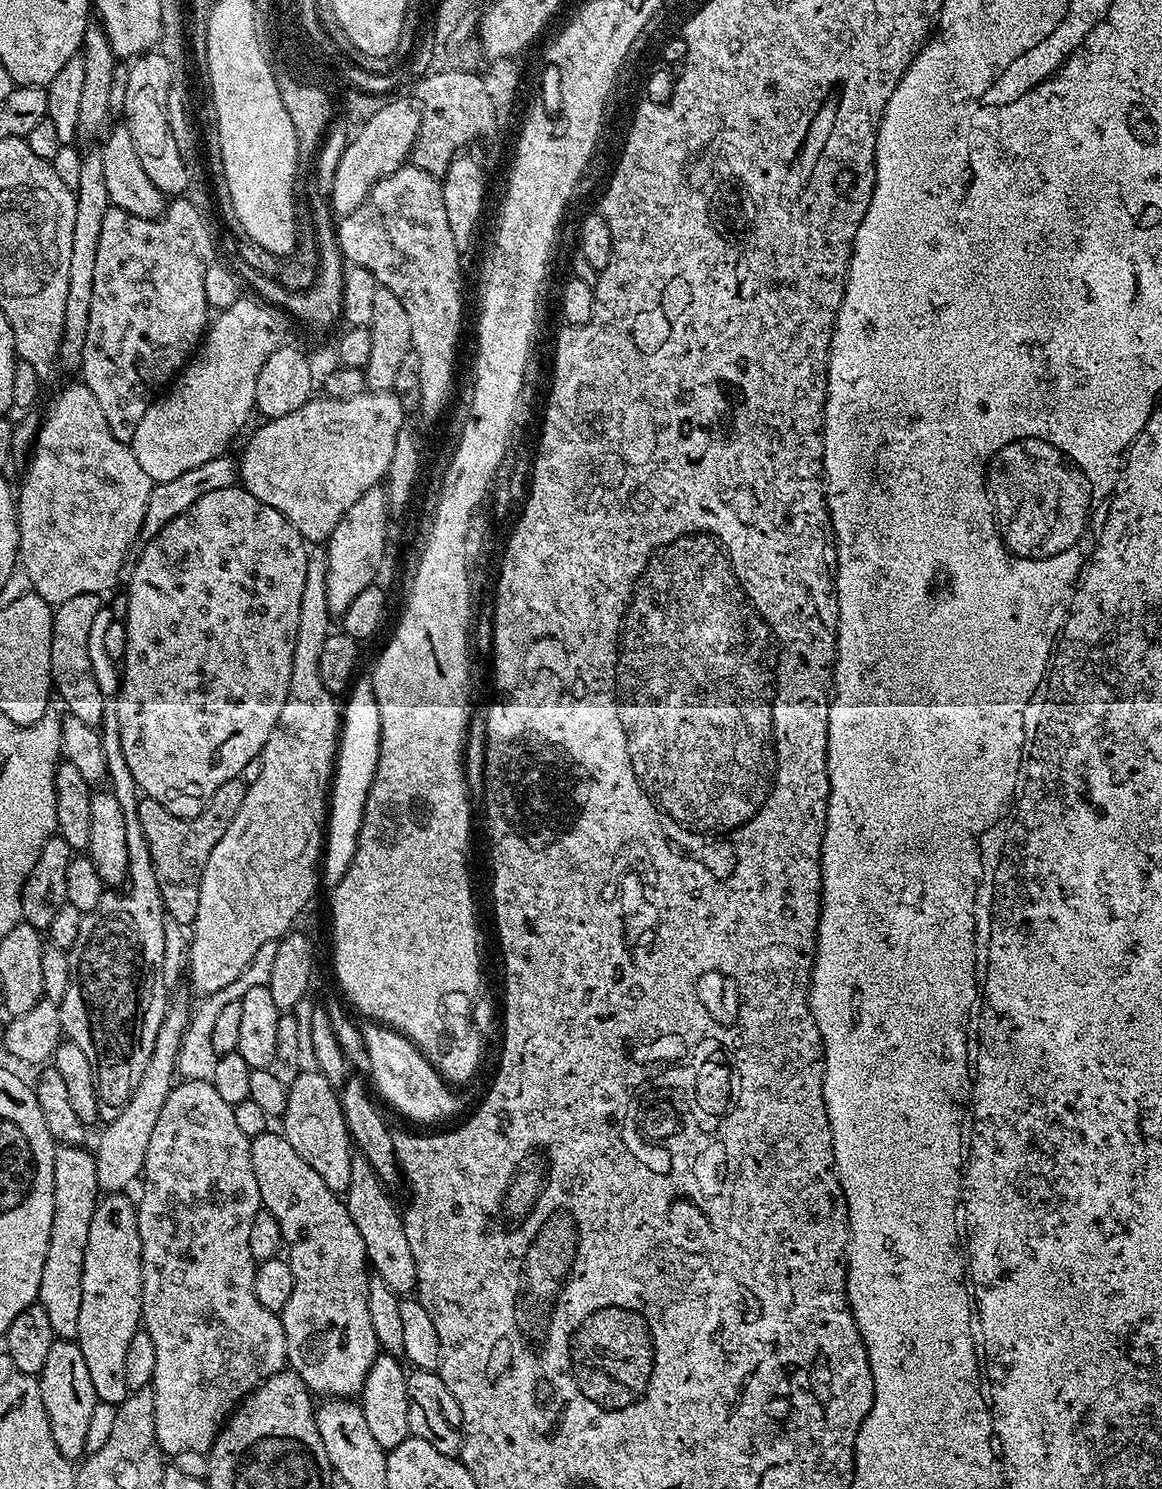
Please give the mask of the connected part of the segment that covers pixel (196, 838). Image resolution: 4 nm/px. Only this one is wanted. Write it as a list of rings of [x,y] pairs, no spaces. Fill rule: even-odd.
[[[237,778],[218,786],[210,802],[197,816],[175,816],[158,802],[144,798],[137,806],[142,834],[146,834],[146,846],[150,846],[150,862],[154,862],[154,878],[158,878],[158,890],[162,894],[167,917],[183,926],[191,926],[198,914],[198,890],[202,882],[202,870],[210,858],[210,850],[222,842],[222,834],[234,822],[238,809],[246,798],[248,785]]]

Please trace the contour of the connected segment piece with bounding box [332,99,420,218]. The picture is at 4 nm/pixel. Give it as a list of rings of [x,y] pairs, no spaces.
[[[392,100],[381,108],[377,107],[373,117],[355,129],[342,154],[342,162],[338,162],[338,170],[334,170],[332,211],[337,217],[354,214],[354,210],[362,206],[362,202],[379,180],[394,174],[394,170],[409,163],[412,147],[420,129],[419,107],[409,100]]]

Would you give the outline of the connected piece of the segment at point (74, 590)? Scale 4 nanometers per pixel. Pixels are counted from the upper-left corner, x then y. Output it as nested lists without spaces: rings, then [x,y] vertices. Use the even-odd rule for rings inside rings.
[[[83,382],[68,384],[52,400],[52,405],[48,408],[48,417],[45,415],[40,422],[40,429],[36,431],[36,442],[30,449],[32,461],[28,464],[28,470],[24,474],[24,485],[18,488],[18,499],[16,502],[16,520],[20,523],[20,554],[18,557],[19,567],[24,568],[24,576],[29,580],[31,591],[35,592],[50,605],[58,605],[75,598],[77,594],[94,594],[100,596],[108,592],[116,584],[116,579],[120,576],[120,571],[124,568],[124,555],[128,552],[128,547],[137,543],[142,526],[142,518],[146,514],[146,502],[150,498],[150,490],[153,481],[138,466],[138,458],[134,458],[129,445],[118,442],[114,434],[110,434],[110,425],[106,423],[106,414],[102,414],[102,405],[94,394]]]

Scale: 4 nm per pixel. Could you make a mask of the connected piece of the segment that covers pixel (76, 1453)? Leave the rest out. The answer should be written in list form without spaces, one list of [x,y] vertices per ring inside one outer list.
[[[53,1339],[46,1366],[42,1366],[38,1377],[42,1390],[42,1402],[50,1418],[50,1430],[54,1434],[54,1446],[69,1462],[76,1462],[85,1455],[86,1434],[90,1427],[90,1418],[98,1397],[90,1370],[86,1370],[86,1358],[75,1340]]]

